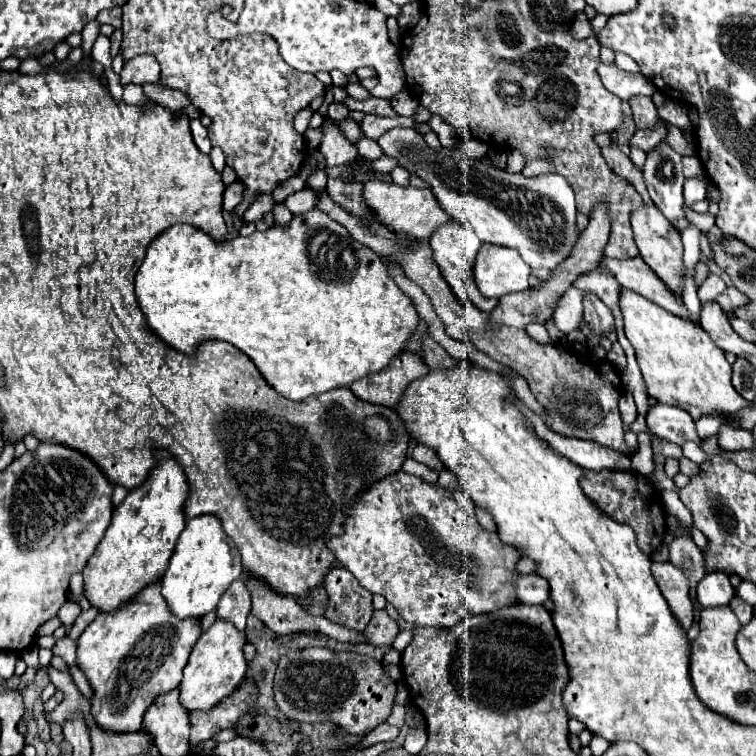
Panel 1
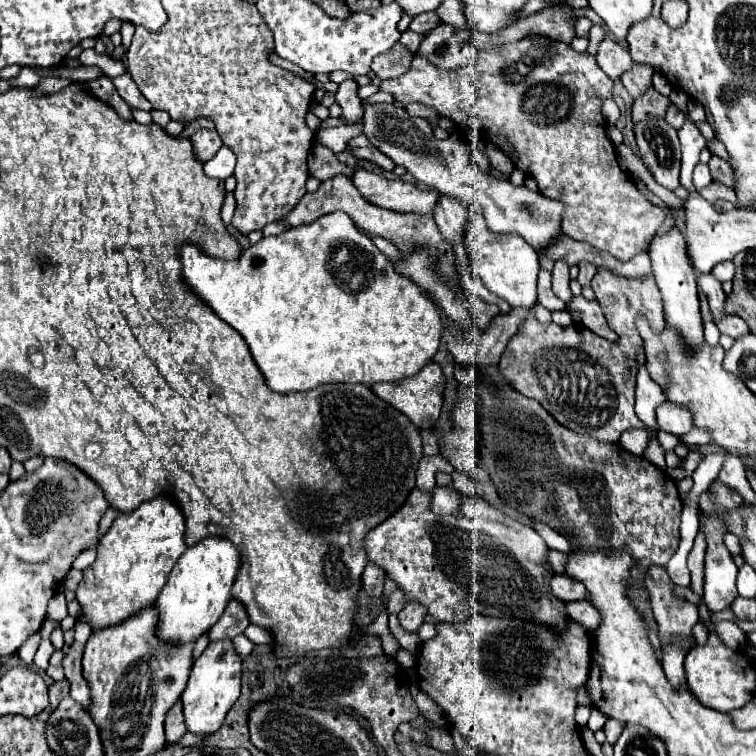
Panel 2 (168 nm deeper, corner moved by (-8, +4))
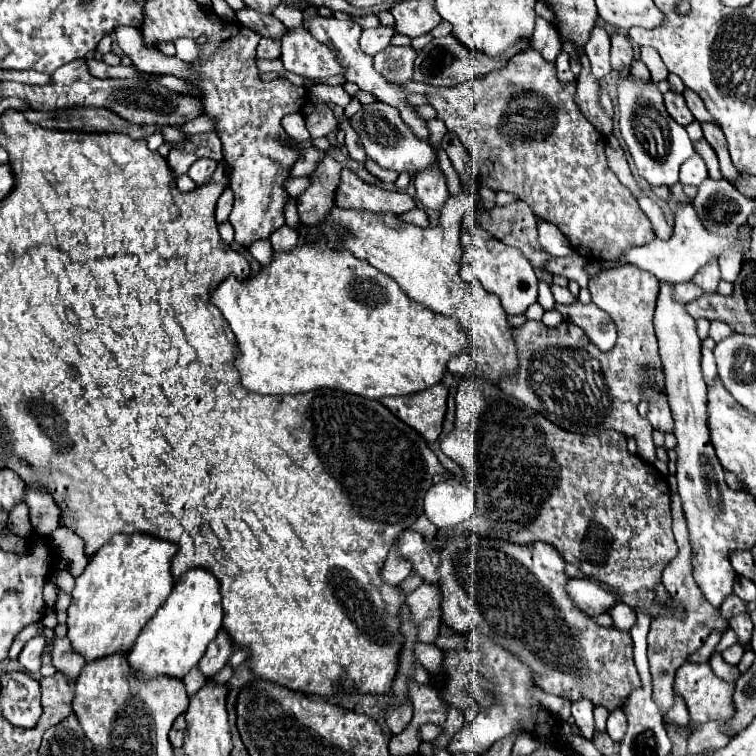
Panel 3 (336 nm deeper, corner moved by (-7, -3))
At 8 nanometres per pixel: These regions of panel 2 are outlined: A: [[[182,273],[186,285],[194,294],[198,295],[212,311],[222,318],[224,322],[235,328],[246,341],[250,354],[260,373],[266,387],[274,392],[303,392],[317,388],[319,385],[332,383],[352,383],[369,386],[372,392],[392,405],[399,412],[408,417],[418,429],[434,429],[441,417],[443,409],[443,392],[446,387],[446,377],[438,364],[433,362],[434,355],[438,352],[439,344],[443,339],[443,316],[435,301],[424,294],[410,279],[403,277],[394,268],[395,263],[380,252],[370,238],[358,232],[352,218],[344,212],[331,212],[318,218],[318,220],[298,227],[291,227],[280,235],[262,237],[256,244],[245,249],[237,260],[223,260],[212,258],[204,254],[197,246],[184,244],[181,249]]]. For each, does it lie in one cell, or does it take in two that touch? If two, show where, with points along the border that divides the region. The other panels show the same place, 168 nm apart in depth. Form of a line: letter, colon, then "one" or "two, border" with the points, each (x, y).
A: two, border (432, 361), (411, 376), (397, 381), (380, 381), (370, 386)

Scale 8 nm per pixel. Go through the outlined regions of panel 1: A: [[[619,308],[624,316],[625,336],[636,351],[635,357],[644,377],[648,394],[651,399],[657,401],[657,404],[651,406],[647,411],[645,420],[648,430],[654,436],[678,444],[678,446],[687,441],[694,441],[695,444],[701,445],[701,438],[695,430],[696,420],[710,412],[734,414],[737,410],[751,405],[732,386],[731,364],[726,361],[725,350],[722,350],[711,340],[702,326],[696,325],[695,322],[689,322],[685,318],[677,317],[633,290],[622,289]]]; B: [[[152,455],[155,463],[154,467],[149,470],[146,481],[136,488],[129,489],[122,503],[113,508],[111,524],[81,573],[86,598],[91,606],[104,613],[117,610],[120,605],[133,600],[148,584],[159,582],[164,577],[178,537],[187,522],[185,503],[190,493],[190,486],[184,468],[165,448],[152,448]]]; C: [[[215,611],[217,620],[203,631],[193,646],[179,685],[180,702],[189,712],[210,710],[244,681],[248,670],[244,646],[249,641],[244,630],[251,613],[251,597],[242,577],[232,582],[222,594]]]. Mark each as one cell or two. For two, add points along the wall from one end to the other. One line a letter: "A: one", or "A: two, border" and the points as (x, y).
A: two, border (657, 403), (677, 405), (685, 409), (694, 421)
B: one
C: two, border (217, 618), (226, 618), (243, 631)

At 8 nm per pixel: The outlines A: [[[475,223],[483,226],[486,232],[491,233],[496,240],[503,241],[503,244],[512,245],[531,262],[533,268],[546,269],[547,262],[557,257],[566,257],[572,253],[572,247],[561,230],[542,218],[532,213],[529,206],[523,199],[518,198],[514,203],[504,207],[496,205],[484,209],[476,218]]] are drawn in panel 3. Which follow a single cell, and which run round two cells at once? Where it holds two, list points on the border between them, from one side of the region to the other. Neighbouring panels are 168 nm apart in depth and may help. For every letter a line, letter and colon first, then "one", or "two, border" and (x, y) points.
A: two, border (537, 217), (538, 243), (553, 258)

